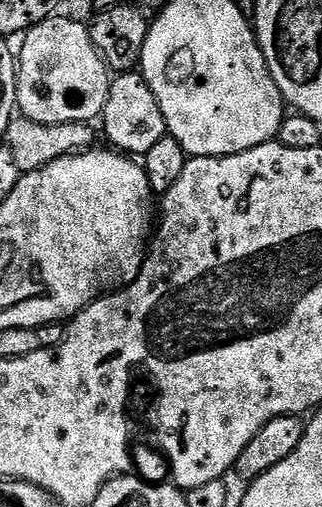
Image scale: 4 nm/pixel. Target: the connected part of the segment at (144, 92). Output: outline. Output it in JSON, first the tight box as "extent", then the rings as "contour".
{"extent":[101,72,168,156],"contour":[[[123,72],[112,77],[109,96],[105,100],[105,108],[101,115],[101,134],[108,138],[114,149],[128,156],[142,156],[157,144],[157,140],[168,137],[165,116],[161,112],[161,104],[157,104],[157,96],[149,88],[142,73]]]}

